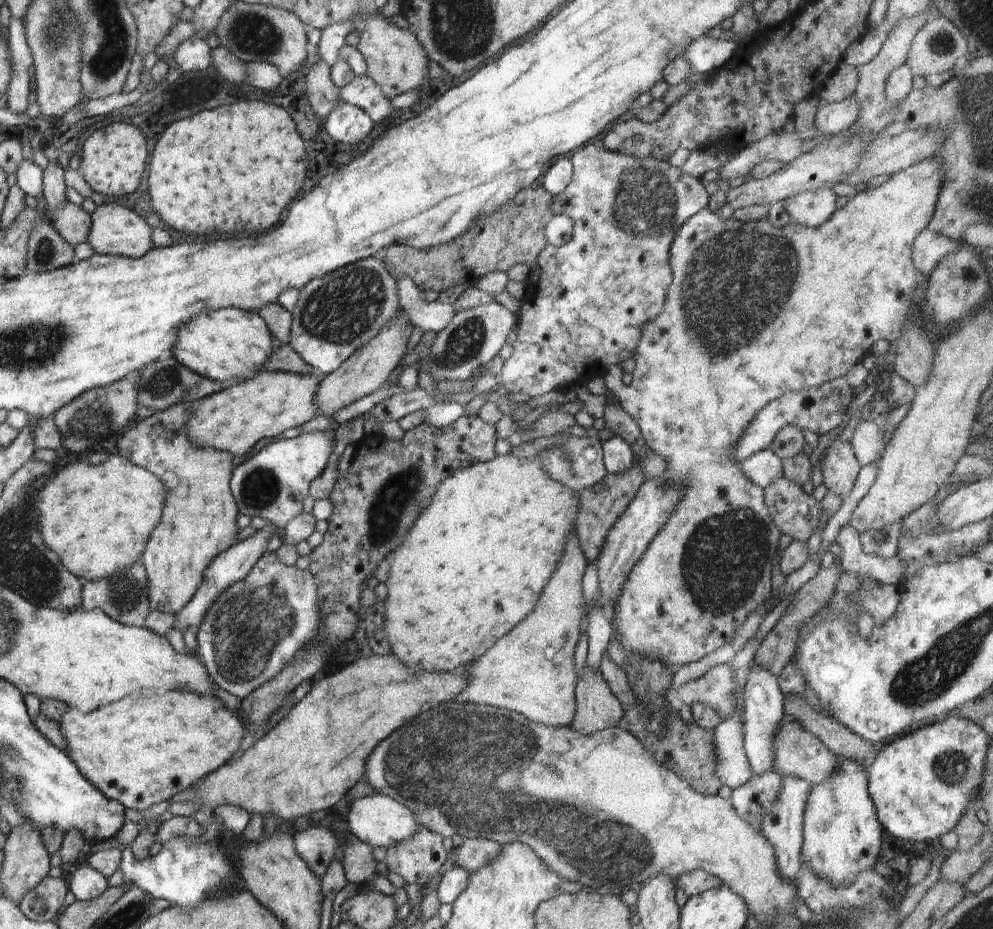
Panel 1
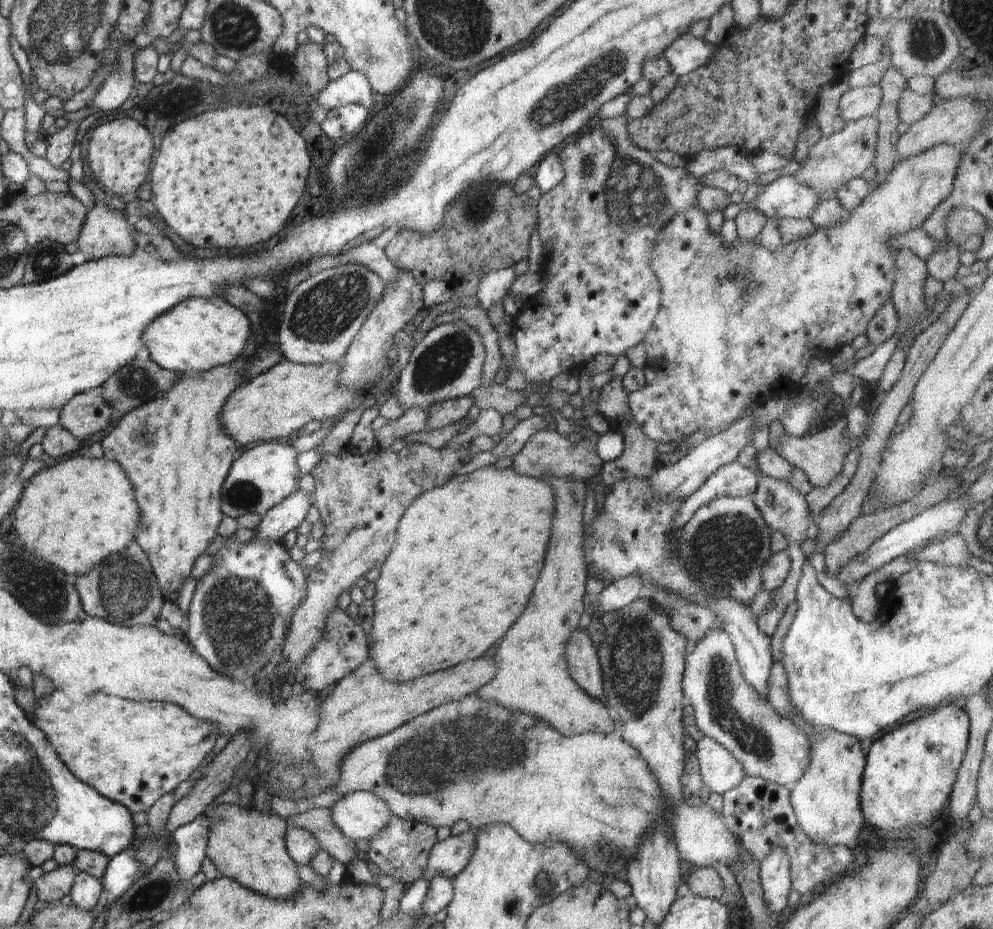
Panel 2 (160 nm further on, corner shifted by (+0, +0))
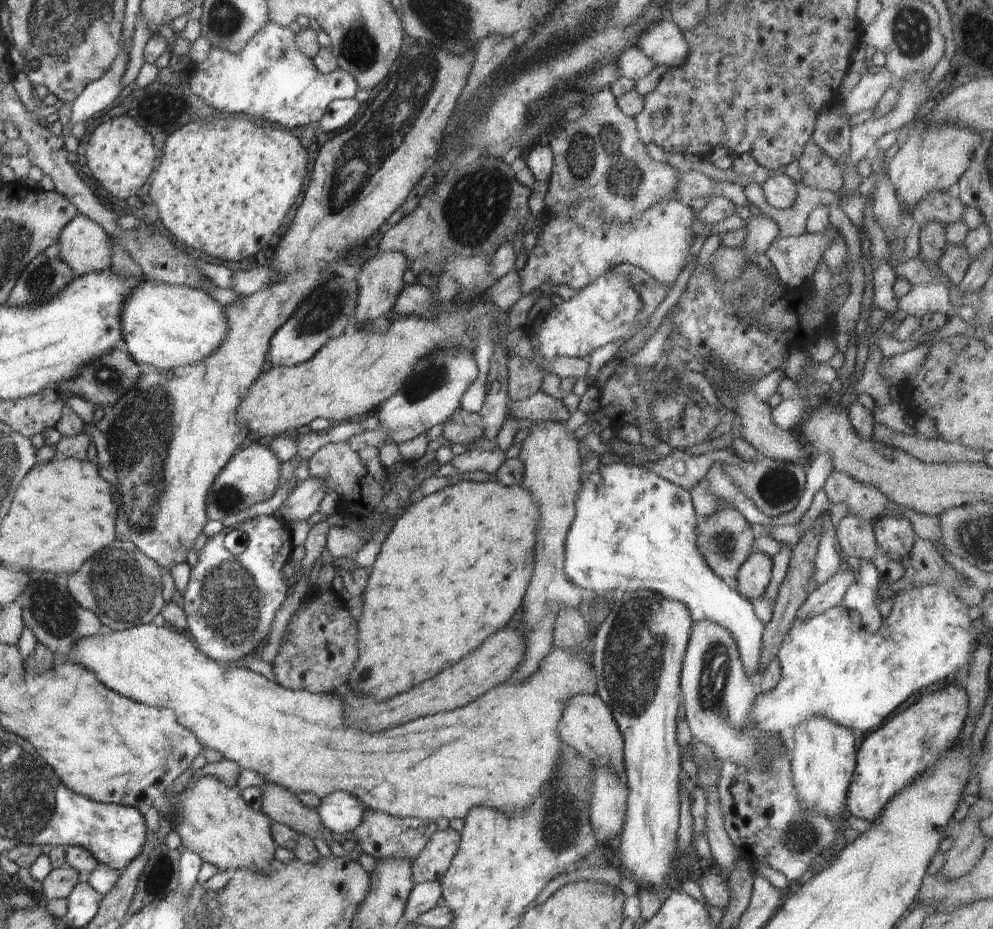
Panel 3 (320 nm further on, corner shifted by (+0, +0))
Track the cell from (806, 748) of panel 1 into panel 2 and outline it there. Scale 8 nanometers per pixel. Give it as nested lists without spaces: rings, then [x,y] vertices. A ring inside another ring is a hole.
[[[722,628],[708,631],[694,644],[681,680],[685,702],[694,712],[695,726],[737,759],[745,774],[785,786],[789,792],[806,772],[810,741],[804,729],[781,717],[742,676],[735,647]]]

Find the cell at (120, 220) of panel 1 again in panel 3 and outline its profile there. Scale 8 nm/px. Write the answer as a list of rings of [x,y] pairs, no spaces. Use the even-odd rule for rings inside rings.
[[[78,214],[60,234],[58,258],[80,278],[88,273],[102,273],[110,268],[113,244],[105,229]]]

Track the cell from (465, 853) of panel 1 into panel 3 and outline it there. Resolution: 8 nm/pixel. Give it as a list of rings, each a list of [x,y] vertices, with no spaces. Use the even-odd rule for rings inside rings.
[[[450,827],[434,831],[420,854],[411,862],[414,884],[422,881],[439,882],[457,853],[460,837],[461,834]]]

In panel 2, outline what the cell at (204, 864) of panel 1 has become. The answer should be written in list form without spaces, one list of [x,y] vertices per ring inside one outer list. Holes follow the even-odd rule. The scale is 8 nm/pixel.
[[[127,852],[113,856],[108,868],[101,878],[101,885],[106,892],[108,904],[125,894],[138,879],[141,879],[148,867],[137,860],[134,853]]]

